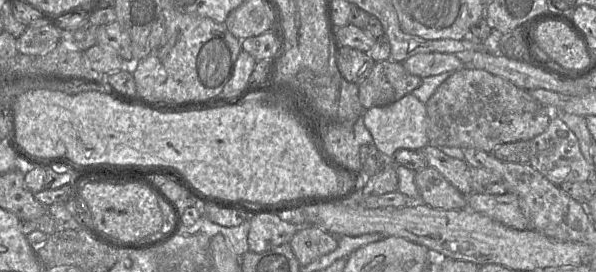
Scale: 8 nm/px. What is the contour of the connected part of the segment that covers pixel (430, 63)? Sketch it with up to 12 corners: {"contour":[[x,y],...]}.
{"contour":[[438,52],[403,61],[420,78],[455,72],[464,67],[456,55]]}

